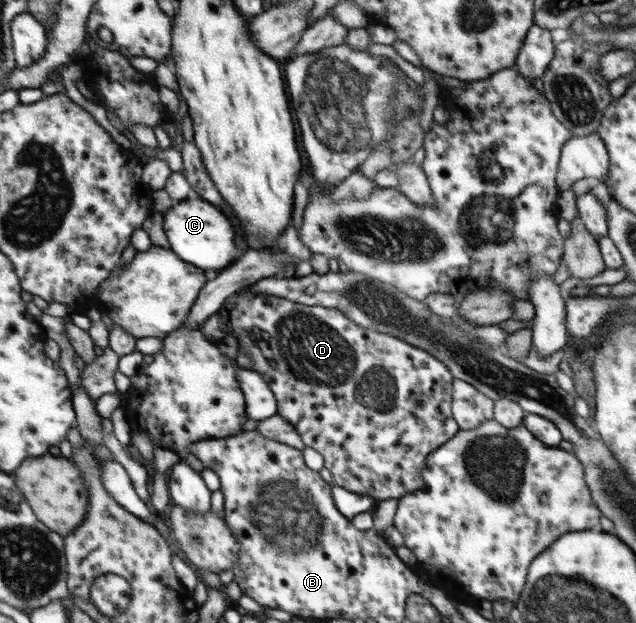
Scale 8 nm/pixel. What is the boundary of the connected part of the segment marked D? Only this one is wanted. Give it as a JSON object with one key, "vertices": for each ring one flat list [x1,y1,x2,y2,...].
{"vertices":[[244,287,237,295,228,297,219,308,221,326,227,333,227,340,232,343,235,351,245,352,245,356,251,360,251,368,265,377,266,384,270,385,270,390,277,400,277,414,290,421,290,424,297,428,306,447,313,448,322,454,325,467,334,478,334,484,359,495,371,496,379,501,389,498,399,499,422,487,421,472,425,467,426,457,459,431,458,423,454,420,451,411,452,386,455,379,449,368,421,348,412,346,395,336,358,326,356,322,350,320,349,316,335,308,306,306,271,294,245,293,247,290,249,287]]}

